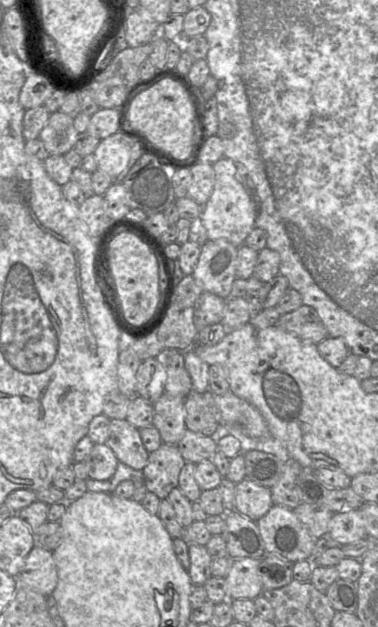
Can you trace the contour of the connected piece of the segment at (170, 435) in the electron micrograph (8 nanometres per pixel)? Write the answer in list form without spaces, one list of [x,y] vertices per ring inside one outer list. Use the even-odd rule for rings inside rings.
[[[165,392],[153,404],[153,426],[158,429],[163,443],[177,445],[187,430],[184,399]]]

